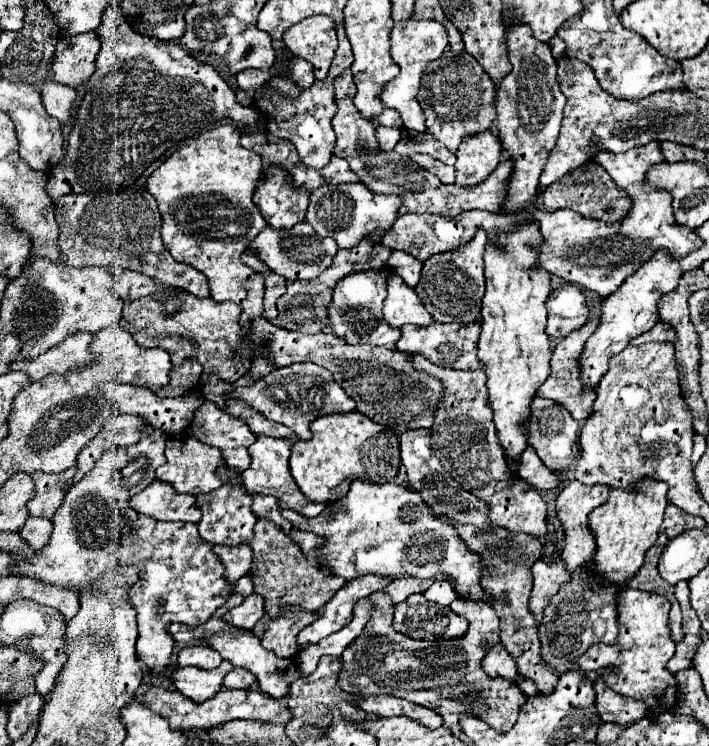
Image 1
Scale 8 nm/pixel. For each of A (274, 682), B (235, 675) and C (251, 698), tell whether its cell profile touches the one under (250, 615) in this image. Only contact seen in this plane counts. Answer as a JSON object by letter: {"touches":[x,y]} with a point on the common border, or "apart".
{"A":{"touches":[242,628]},"B":"apart","C":"apart"}

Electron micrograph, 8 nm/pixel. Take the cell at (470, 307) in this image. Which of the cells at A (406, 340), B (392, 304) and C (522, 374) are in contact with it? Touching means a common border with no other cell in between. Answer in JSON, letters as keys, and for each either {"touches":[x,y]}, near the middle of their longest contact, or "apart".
{"A":{"touches":[444,322]},"B":{"touches":[423,305]},"C":{"touches":[484,279]}}

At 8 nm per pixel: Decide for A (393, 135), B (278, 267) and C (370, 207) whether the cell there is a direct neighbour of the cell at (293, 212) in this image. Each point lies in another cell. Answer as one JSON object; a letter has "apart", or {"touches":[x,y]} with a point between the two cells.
{"A":"apart","B":{"touches":[286,228]},"C":{"touches":[307,205]}}

